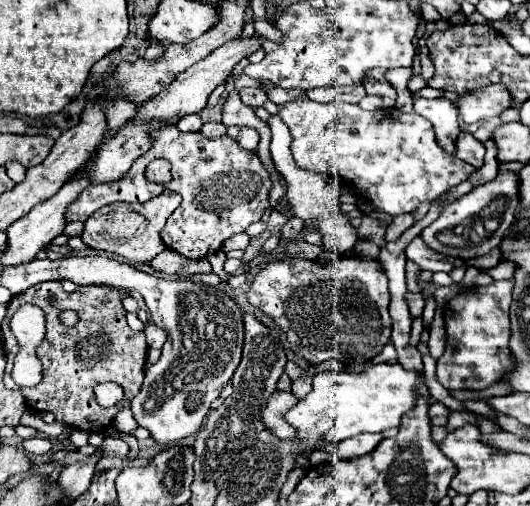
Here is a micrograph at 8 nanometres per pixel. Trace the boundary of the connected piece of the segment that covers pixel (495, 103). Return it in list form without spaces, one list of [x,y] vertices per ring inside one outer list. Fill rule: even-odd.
[[[500,84],[480,86],[468,94],[462,94],[456,102],[456,108],[466,124],[474,124],[480,120],[500,116],[502,110],[510,106],[512,106],[512,98],[508,90]]]

